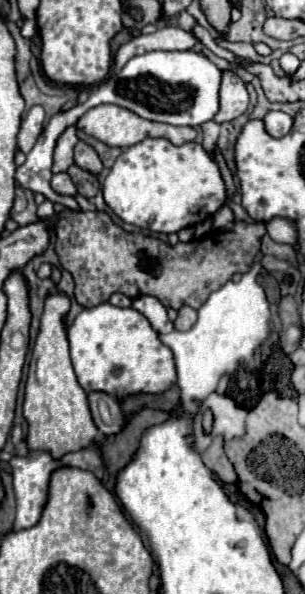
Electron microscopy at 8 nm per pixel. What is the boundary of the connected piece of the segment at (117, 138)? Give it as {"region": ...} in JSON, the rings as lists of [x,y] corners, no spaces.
{"region":[[[99,104],[99,106],[87,110],[79,118],[77,128],[81,128],[85,134],[105,142],[107,146],[119,146],[119,148],[129,148],[145,138],[167,138],[173,144],[185,144],[185,142],[191,142],[197,138],[197,130],[191,126],[167,126],[161,122],[147,122],[145,118],[131,114],[131,110],[123,110],[121,106],[107,106],[107,104]]]}

